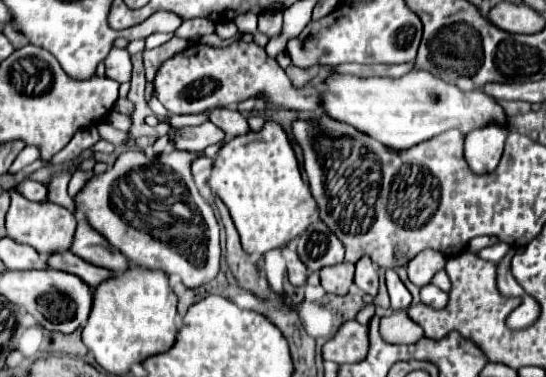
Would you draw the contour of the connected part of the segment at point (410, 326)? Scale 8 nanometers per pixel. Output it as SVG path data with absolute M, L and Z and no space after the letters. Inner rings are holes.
M393 311L381 319L381 335L387 343L417 343L423 337L423 329L407 319L407 311Z

